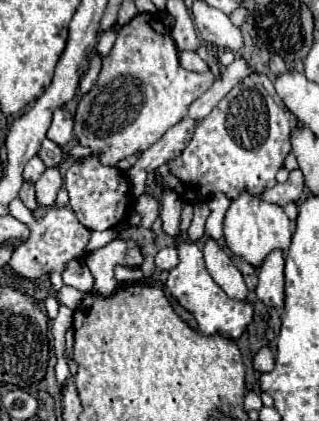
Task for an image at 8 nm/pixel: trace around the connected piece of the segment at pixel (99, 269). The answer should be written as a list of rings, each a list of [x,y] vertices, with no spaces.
[[[121,224],[115,228],[115,238],[99,248],[93,250],[85,256],[85,262],[91,270],[91,274],[95,276],[95,286],[93,292],[95,294],[111,294],[117,288],[117,280],[113,276],[115,266],[125,266],[125,268],[137,268],[143,264],[143,254],[141,248],[135,240],[127,240],[121,236],[121,232],[125,232],[129,228],[129,224]]]

